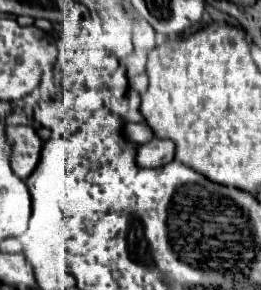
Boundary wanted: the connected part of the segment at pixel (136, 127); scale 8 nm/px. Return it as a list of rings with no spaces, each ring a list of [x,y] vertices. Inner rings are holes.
[[[126,123],[124,125],[124,133],[130,141],[134,141],[136,145],[140,143],[146,143],[150,141],[154,135],[152,135],[152,129],[146,125],[146,123]]]

